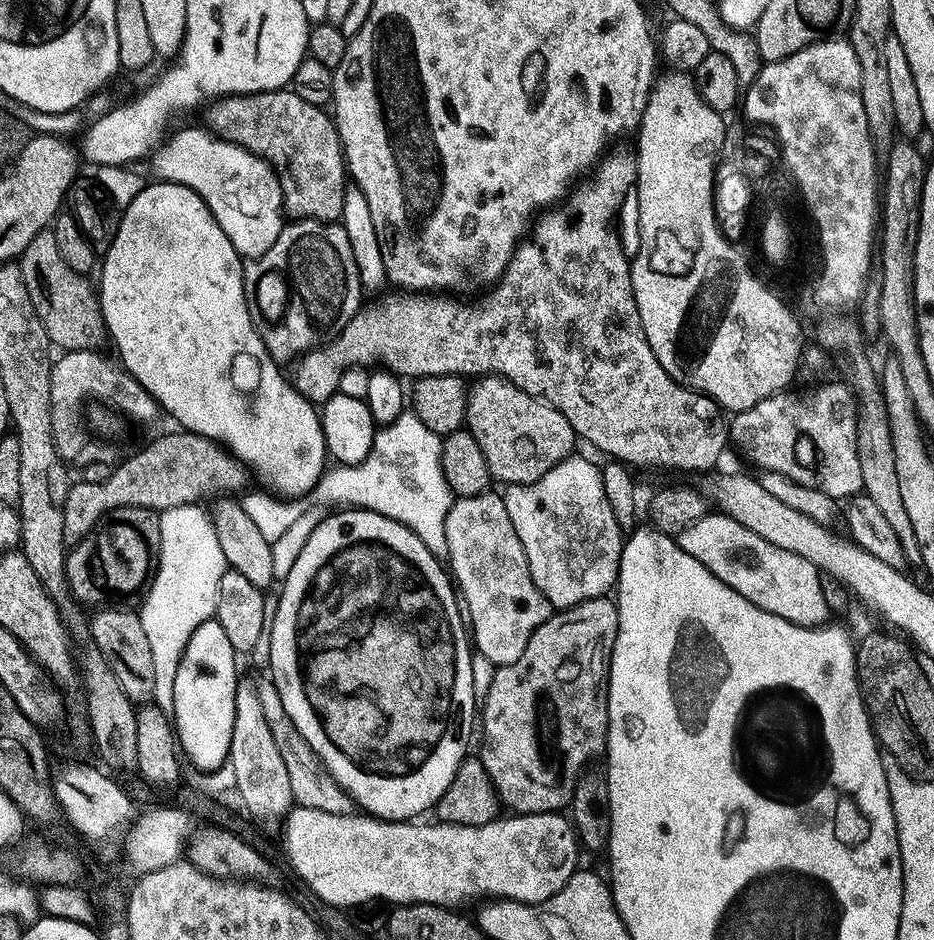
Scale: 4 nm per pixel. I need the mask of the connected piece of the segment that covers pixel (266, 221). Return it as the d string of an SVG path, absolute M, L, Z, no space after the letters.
M197 126L197 128L184 128L181 132L169 135L164 143L152 153L150 163L152 163L152 172L156 175L153 177L157 181L181 184L200 195L202 202L206 202L210 214L214 214L218 226L222 226L226 238L230 238L234 250L240 257L255 258L266 254L266 250L274 246L278 234L285 226L286 213L280 179L276 177L276 172L268 161L260 156L252 155L242 146L213 136L203 126Z

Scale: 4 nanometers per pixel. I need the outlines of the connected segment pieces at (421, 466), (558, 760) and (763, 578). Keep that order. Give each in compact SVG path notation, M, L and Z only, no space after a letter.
M411 410L403 411L396 421L377 431L370 454L360 464L329 467L310 496L320 506L336 504L332 506L365 508L382 514L418 534L437 560L447 561L446 516L454 497L442 474L442 440Z
M599 596L598 598L590 598L586 602L578 602L573 608L565 608L557 611L555 614L549 615L546 622L542 622L542 626L538 626L538 630L534 630L534 634L530 634L530 642L526 642L526 650L522 650L522 658L518 658L518 662L510 662L503 666L497 667L494 674L492 685L490 686L489 694L482 701L482 724L484 720L484 749L478 752L480 761L486 766L486 774L490 774L492 785L499 796L501 805L505 809L511 810L516 814L542 814L543 812L560 812L567 809L572 802L572 795L575 792L575 786L579 782L579 778L586 769L591 765L592 759L595 756L603 757L608 746L608 675L610 674L610 662L612 661L612 651L614 650L614 642L618 638L618 606L615 599L608 596Z
M709 514L694 526L682 530L682 534L678 537L678 543L683 552L698 558L698 562L702 562L702 566L706 566L706 570L710 570L715 576L722 578L722 582L726 582L726 586L738 590L738 594L742 594L742 598L754 602L754 606L758 606L770 614L778 614L778 618L786 618L786 622L797 624L803 628L821 627L829 619L830 613L819 586L820 569L815 568L806 558L802 558L798 554L790 554L790 550L778 550L778 546L770 546L770 542L758 538L758 534L754 534L754 530L746 530L746 526L742 526L742 522L734 522L734 518L723 514Z

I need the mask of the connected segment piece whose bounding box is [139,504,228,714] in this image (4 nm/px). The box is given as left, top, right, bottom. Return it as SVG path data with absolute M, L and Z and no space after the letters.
M187 504L160 513L160 567L156 569L152 586L139 609L146 639L150 642L150 655L154 657L154 704L167 714L172 711L174 674L178 674L178 662L186 650L186 642L190 642L190 634L194 634L202 622L215 617L218 582L222 582L222 574L228 568L222 546L218 546L218 534L212 525L212 517L202 509L200 504Z

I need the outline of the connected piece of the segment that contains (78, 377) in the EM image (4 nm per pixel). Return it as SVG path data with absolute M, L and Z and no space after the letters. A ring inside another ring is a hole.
M90 348L78 350L77 352L61 351L60 356L55 357L52 365L52 437L56 443L56 448L60 451L60 455L68 462L72 462L72 459L84 448L84 424L86 428L84 403L87 400L96 400L92 402L99 402L101 405L115 410L121 417L127 418L129 416L136 424L148 424L156 415L161 415L162 412L154 397L123 366L117 363L111 355L108 357L101 354L101 351Z

